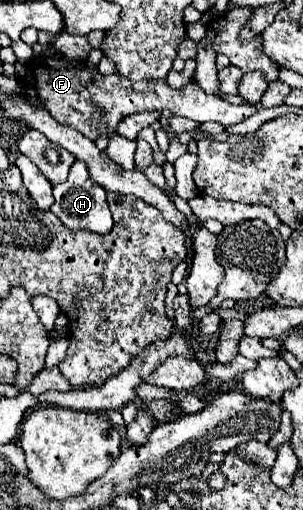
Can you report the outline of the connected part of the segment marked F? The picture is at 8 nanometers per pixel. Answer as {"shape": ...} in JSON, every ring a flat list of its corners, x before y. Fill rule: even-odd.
{"shape":[[64,55,34,57,26,63,26,69,28,73,20,79,18,95,28,103,34,103,36,107,46,107,46,111,50,111,50,115,54,115,58,123,82,131,82,135,92,141,102,135,106,135,108,139,114,137,122,119,132,113,168,109,172,115,186,117,196,123,216,121,230,125,236,125,256,113,254,105,232,105,222,97,204,93,196,83,174,89,162,79,156,81,148,91,130,91,130,81,122,79,122,75,100,75,96,65,90,65,88,61,72,61]]}

